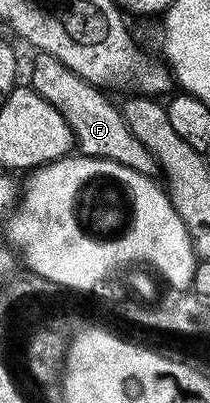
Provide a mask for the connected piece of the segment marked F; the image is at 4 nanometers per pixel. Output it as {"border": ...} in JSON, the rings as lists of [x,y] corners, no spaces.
{"border":[[[39,54],[36,57],[35,65],[31,68],[30,87],[41,94],[41,98],[48,100],[69,122],[71,132],[75,135],[74,147],[82,155],[124,164],[152,178],[160,175],[155,155],[151,153],[149,146],[137,139],[133,130],[129,130],[122,111],[106,96],[108,93],[102,87],[82,80],[55,56]]]}

